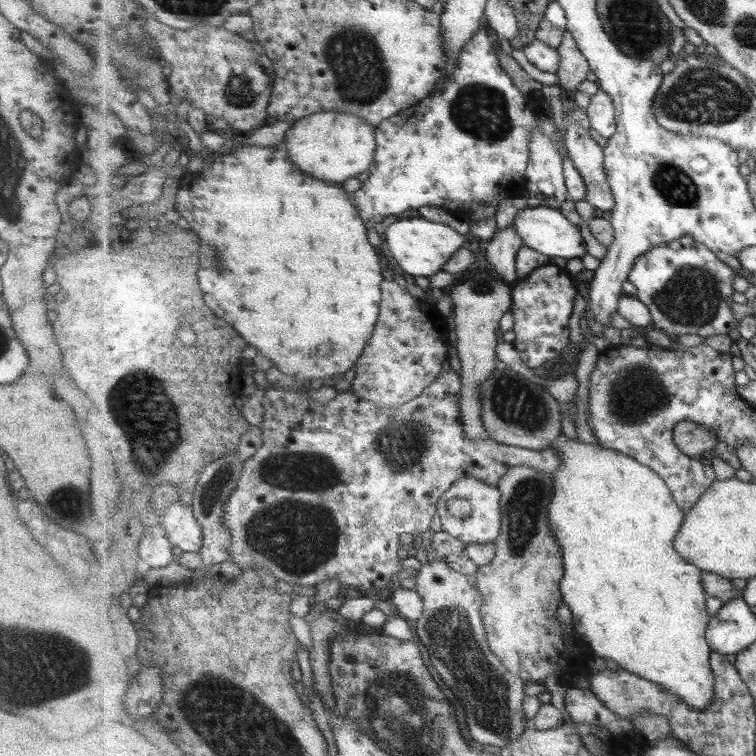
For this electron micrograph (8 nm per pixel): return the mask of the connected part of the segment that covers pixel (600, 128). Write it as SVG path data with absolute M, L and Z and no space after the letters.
M599 88L585 109L590 115L591 126L605 138L610 139L617 132L616 106L607 92Z

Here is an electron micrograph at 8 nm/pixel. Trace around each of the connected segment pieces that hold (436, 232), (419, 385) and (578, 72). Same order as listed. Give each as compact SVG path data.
M406 216L398 221L389 221L385 227L385 246L403 272L414 276L431 276L441 271L443 265L457 254L465 244L465 234L453 230L451 226L429 222L425 218Z
M394 281L382 282L382 306L370 343L362 357L354 366L355 379L351 389L359 398L370 400L377 408L403 406L419 398L443 373L443 362L449 356L449 334L452 332L448 318L445 318L437 305L427 300L415 299L407 289Z
M568 31L565 32L558 51L562 60L559 72L556 72L557 78L559 78L559 87L562 90L577 91L579 84L587 80L587 74L592 71L589 61L581 52L574 36Z

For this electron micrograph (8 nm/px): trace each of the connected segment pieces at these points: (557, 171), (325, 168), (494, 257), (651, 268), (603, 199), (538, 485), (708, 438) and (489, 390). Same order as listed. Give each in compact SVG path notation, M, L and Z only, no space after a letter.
M537 129L530 134L530 162L526 170L528 192L538 198L543 206L561 210L568 199L566 175L564 174L563 157L550 136Z
M321 111L311 116L299 119L286 132L287 152L290 154L294 165L299 170L311 174L313 178L319 178L325 182L342 183L349 178L356 178L358 174L370 170L374 164L376 150L378 149L378 139L375 138L377 127L369 122L365 122L355 114L347 114L338 111Z
M515 226L497 231L486 249L486 258L491 269L495 270L505 283L513 284L518 279L517 257L524 240Z
M691 237L654 246L639 256L628 278L636 287L636 297L651 311L652 325L671 337L697 334L709 341L738 328L733 312L735 276L738 273L703 243Z
M577 123L566 124L564 138L569 156L586 180L586 199L596 209L611 212L615 208L616 198L605 172L604 148L592 137L589 129Z
M519 466L509 470L497 488L502 492L502 532L493 542L495 559L476 573L476 586L482 594L483 624L491 650L513 674L519 675L523 682L546 686L549 677L560 674L573 660L585 656L581 646L569 646L564 624L558 617L559 607L564 602L561 582L566 571L562 546L550 531L549 506L555 498L554 478L541 470Z
M679 422L674 428L674 442L677 447L693 459L706 456L720 441L714 431L695 422Z
M496 370L482 384L482 420L487 433L498 444L547 450L563 434L561 432L561 408L545 387L524 379L513 370Z

